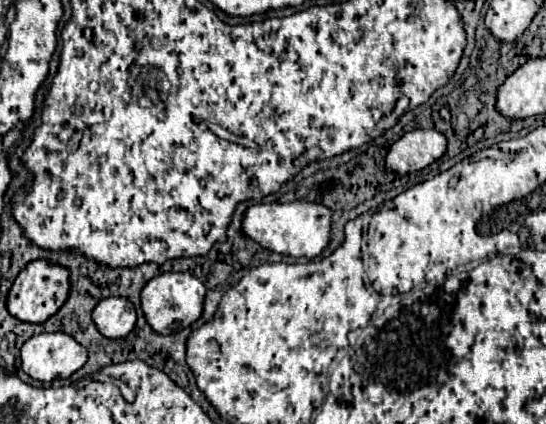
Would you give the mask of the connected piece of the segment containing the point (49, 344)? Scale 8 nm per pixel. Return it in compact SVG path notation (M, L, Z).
M40 333L22 345L22 369L44 383L70 377L86 361L86 349L66 333Z

